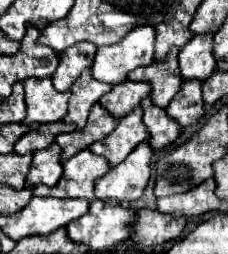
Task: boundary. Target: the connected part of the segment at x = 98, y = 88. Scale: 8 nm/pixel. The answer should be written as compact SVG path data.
M90 68L84 70L84 74L80 74L80 78L70 88L72 96L68 102L68 114L64 116L64 122L76 124L78 128L84 128L92 104L96 104L104 94L108 94L110 88L112 88L110 84L98 82L92 76Z

